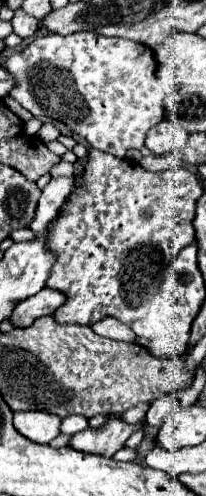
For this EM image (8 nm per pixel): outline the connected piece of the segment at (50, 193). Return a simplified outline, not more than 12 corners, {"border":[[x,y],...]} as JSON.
{"border":[[73,176],[51,178],[43,188],[35,220],[41,236],[75,186]]}

